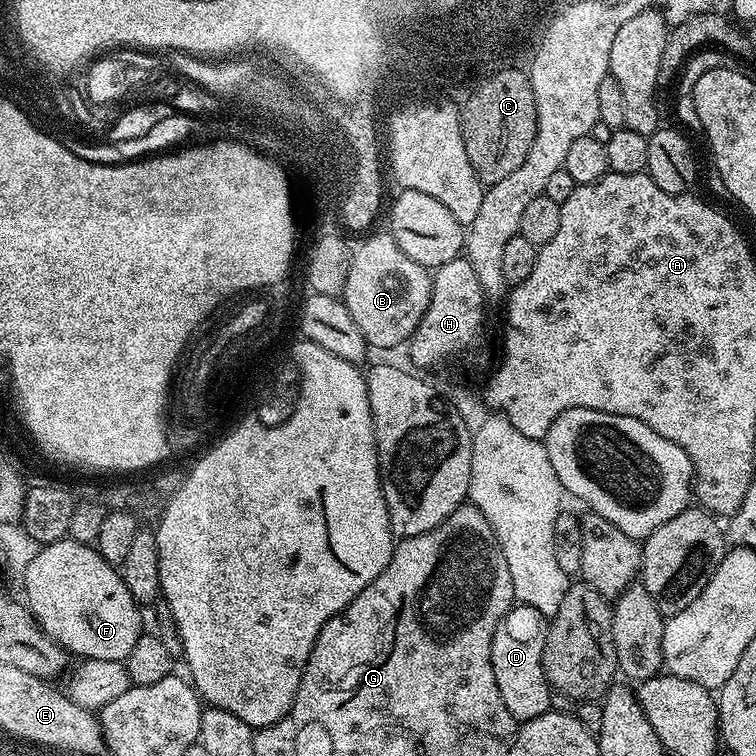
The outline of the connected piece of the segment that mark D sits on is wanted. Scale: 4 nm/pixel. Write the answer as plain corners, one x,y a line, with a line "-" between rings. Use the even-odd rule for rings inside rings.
517,603
500,619
498,630
494,630
494,682
498,682
498,694
502,694
506,710
510,710
510,714
517,722
538,718
553,707
554,692
542,666
548,625
549,621
534,606

